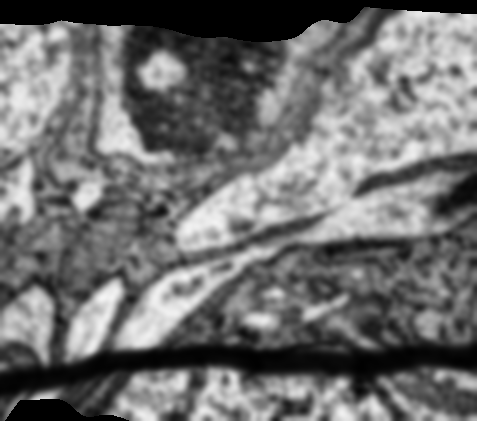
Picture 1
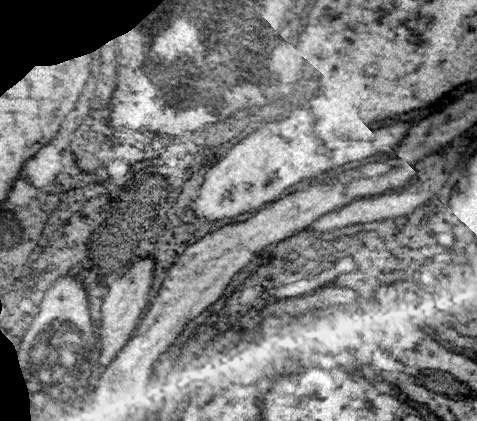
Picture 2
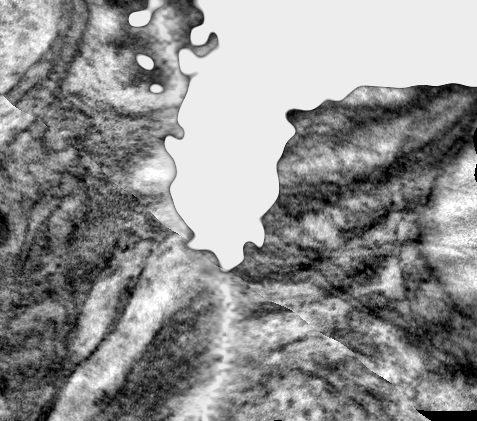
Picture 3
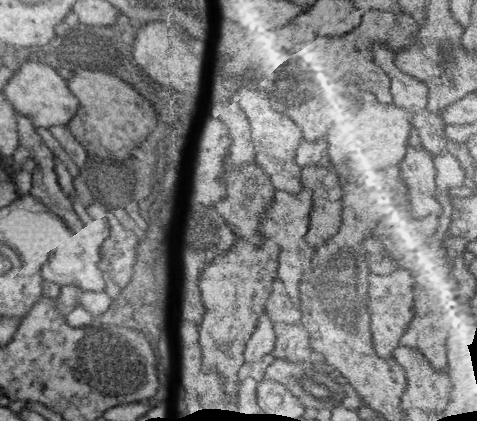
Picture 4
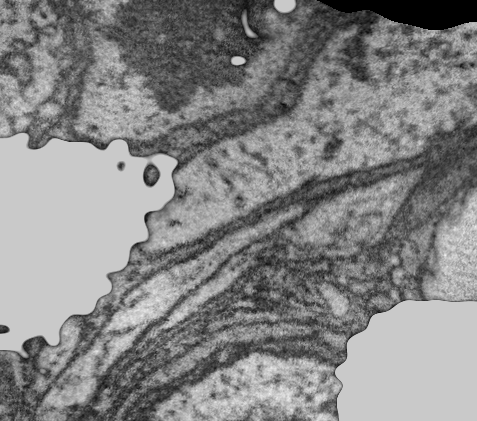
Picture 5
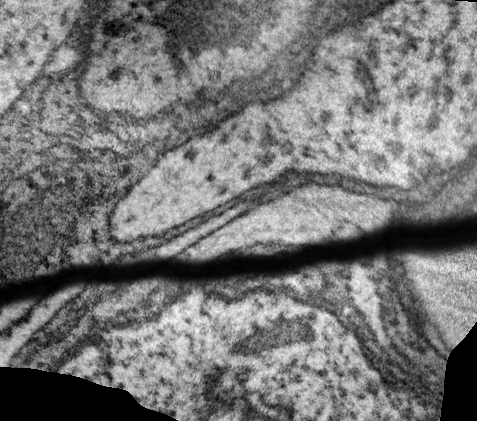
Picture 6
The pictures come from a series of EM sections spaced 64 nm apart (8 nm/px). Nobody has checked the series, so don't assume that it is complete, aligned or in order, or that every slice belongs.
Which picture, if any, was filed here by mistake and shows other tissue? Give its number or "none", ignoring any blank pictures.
4

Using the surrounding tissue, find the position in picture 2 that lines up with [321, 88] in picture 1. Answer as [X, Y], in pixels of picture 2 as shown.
[310, 15]

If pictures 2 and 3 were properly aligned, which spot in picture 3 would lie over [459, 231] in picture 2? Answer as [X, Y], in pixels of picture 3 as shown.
[414, 194]

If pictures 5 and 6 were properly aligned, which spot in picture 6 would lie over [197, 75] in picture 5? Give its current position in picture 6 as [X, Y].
[210, 30]

